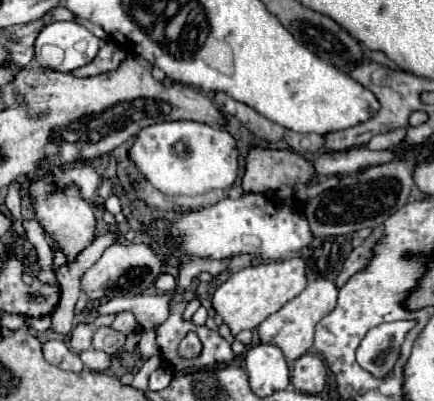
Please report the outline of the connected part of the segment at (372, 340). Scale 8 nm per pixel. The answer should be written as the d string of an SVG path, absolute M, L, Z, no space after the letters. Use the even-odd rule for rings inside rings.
M396 320L396 322L388 322L388 324L380 324L376 328L372 328L360 342L358 350L356 350L356 362L364 368L364 370L376 370L376 376L388 376L388 372L394 368L394 360L398 356L398 350L404 342L404 336L408 330L412 330L416 326L416 320ZM392 346L392 354L388 354L388 358L384 360L384 366L378 366L376 354L390 348Z

